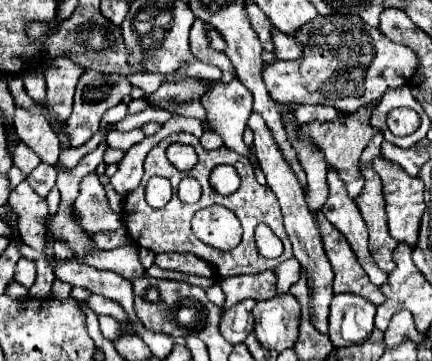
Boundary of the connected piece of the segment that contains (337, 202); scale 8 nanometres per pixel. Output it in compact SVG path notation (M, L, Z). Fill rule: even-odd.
M333 170L327 172L327 184L329 184L329 198L321 208L323 214L347 238L351 250L355 252L359 264L363 266L371 282L375 286L381 286L387 280L387 272L375 264L375 260L367 250L367 228L355 200L349 198L337 172Z

